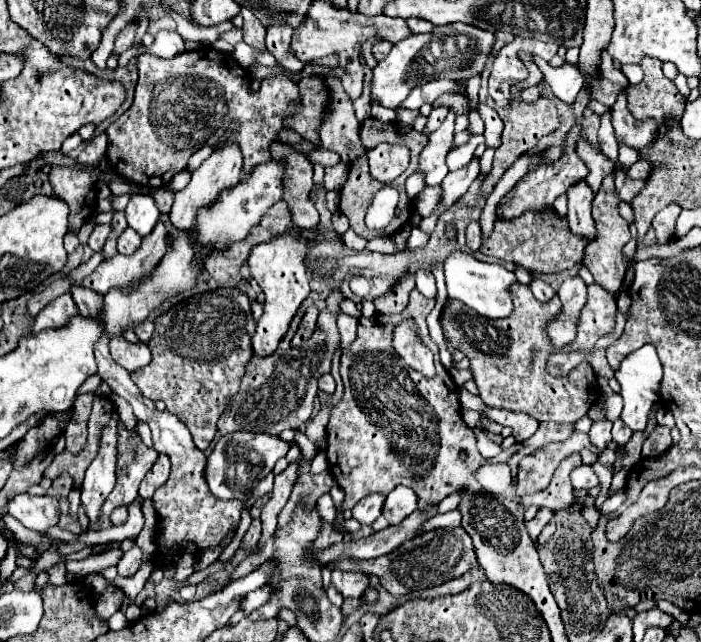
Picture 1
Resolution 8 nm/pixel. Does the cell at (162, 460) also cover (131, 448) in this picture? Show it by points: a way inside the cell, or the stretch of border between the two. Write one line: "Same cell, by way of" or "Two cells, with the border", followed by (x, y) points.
Two cells, with the border (139, 496), (140, 484), (143, 482), (145, 475), (151, 470), (151, 467), (157, 462), (159, 453)

